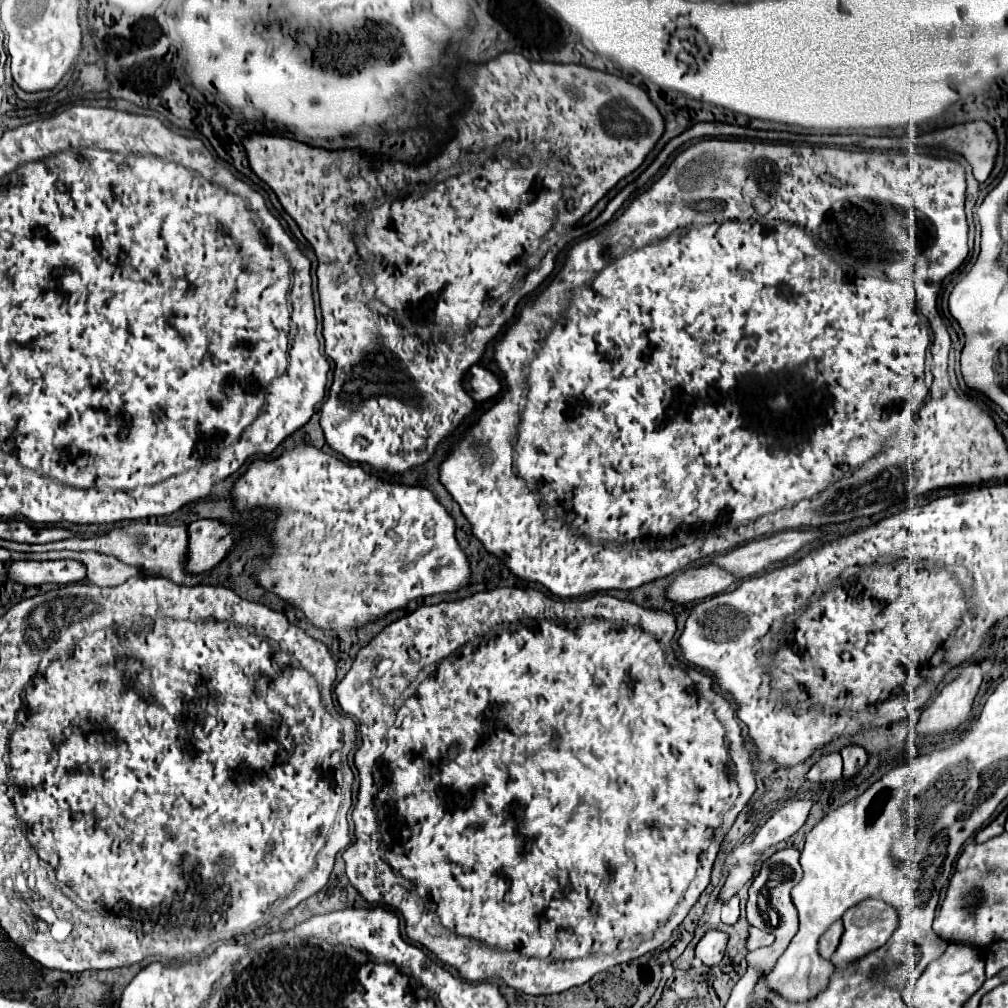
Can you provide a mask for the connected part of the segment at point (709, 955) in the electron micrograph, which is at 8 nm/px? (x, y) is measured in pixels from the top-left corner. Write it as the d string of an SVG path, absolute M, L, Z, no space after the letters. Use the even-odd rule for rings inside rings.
M709 930L695 948L695 958L699 958L705 966L715 966L721 962L727 948L727 934L719 930Z

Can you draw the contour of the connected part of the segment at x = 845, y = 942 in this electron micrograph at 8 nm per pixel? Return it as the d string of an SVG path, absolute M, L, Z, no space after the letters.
M863 900L861 904L857 904L849 912L845 912L843 924L845 924L845 932L843 932L841 944L835 950L835 954L831 956L831 964L837 968L845 968L847 964L853 964L855 960L881 948L897 928L897 912L893 912L893 908L889 908L889 904L885 904L881 900Z

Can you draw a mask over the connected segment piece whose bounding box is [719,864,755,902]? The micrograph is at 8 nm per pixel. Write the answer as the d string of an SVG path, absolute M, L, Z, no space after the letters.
M737 864L729 872L729 876L727 876L727 880L725 880L723 888L721 888L721 894L719 894L721 902L727 902L729 898L733 898L743 888L743 884L753 876L753 870L755 870L753 864Z

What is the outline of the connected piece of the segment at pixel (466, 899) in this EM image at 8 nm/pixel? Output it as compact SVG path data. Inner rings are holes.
M495 588L457 602L419 606L415 612L383 628L365 648L359 650L351 670L335 688L337 702L343 712L361 720L360 745L355 752L355 766L361 782L359 800L353 808L355 842L343 854L347 878L355 890L369 904L389 904L399 910L407 924L407 936L433 952L441 962L457 968L465 980L481 982L501 978L511 988L533 996L559 994L573 986L581 986L595 974L615 964L639 958L667 942L701 892L709 886L711 866L719 852L719 844L733 826L735 816L755 792L755 774L737 724L735 708L721 693L714 691L712 676L705 672L689 672L689 668L675 658L672 648L675 630L675 618L671 614L645 610L627 600L617 600L605 594L595 594L577 602L551 600L533 588ZM439 662L441 680L437 680L437 674L425 678L417 686L417 692L407 698L399 710L395 710L395 700L399 700L409 688L407 682L389 682L389 704L385 706L379 702L381 680L377 680L377 674L381 676L381 672L387 672L393 666L393 676L413 680L421 670ZM657 766L659 818L655 818Z

